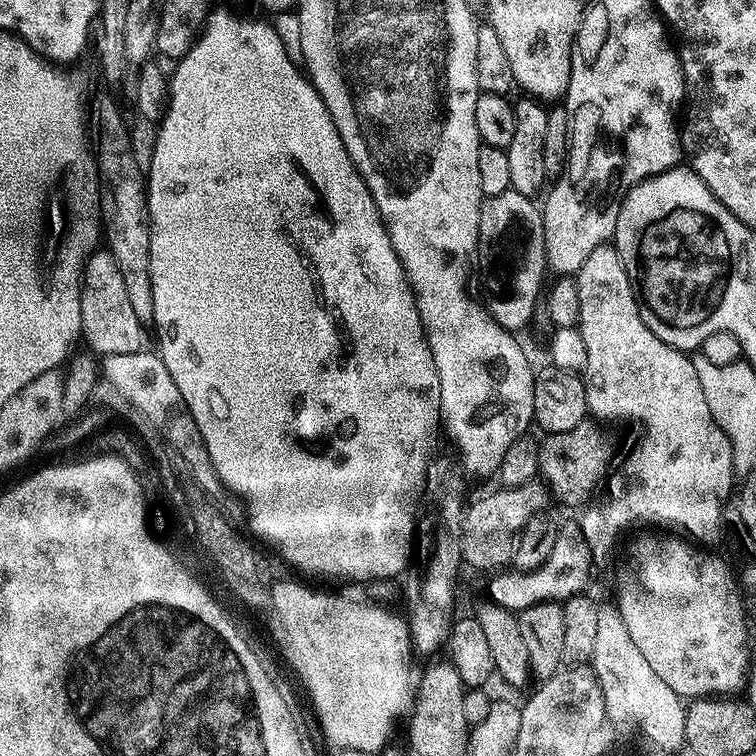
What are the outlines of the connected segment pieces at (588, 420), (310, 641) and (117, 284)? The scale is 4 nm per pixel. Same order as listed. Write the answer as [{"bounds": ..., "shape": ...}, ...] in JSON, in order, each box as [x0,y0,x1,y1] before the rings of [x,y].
[{"bounds":[539,416,614,506],"shape":[[[587,416],[574,426],[572,430],[560,434],[549,433],[541,439],[539,450],[539,466],[541,477],[547,487],[556,495],[561,496],[568,506],[587,505],[588,498],[598,482],[609,471],[608,464],[614,450],[603,428],[597,419]]]},{"bounds":[274,578,416,754],"shape":[[[286,578],[282,582],[278,582],[274,595],[276,605],[280,609],[280,615],[283,616],[284,624],[287,624],[287,632],[290,633],[292,639],[292,652],[296,652],[296,664],[300,664],[300,672],[304,672],[304,676],[308,676],[308,684],[312,684],[312,689],[307,699],[316,707],[316,716],[320,719],[320,728],[324,731],[324,736],[333,744],[333,749],[339,750],[356,750],[364,751],[367,754],[373,752],[383,753],[389,747],[388,739],[392,736],[392,731],[396,728],[396,723],[407,717],[412,710],[412,704],[416,700],[416,690],[414,687],[414,672],[412,676],[412,656],[414,657],[414,649],[412,647],[412,637],[408,634],[408,625],[405,617],[402,615],[395,616],[384,606],[377,606],[372,602],[360,600],[347,600],[344,596],[331,596],[328,592],[315,592],[312,588],[307,588],[304,584],[292,578]]]},{"bounds":[80,250,145,357],"shape":[[[97,250],[84,264],[84,275],[80,282],[80,305],[82,306],[83,339],[101,357],[116,354],[134,354],[145,347],[145,327],[140,325],[134,310],[126,299],[126,285],[114,258],[106,250]]]}]

